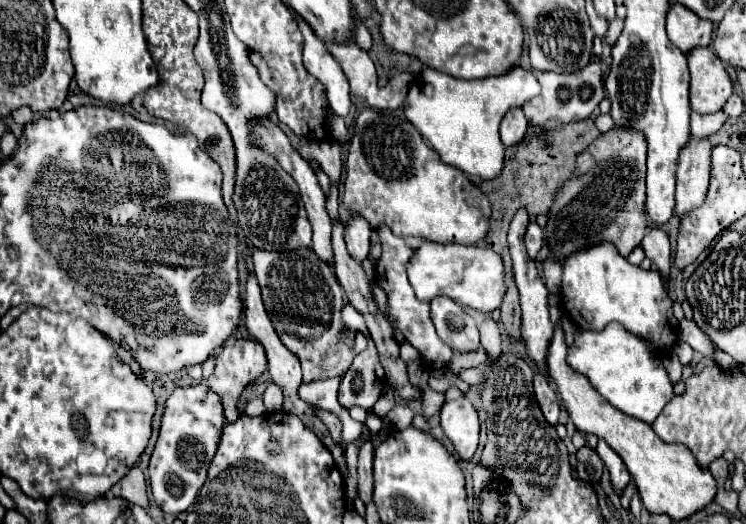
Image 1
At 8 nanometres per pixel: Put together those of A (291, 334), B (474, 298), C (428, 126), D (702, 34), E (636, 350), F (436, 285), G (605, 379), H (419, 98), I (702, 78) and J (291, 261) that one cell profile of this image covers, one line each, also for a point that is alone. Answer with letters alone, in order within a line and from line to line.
A J
B F
C H
D
E G
I

